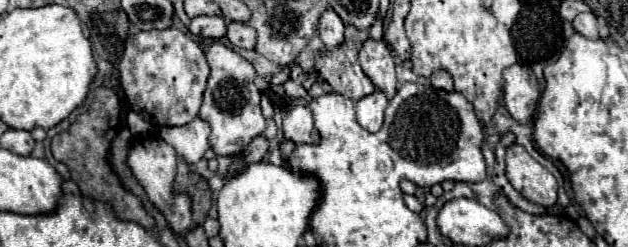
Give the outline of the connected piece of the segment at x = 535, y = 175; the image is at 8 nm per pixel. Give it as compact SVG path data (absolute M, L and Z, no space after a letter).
M509 145L507 155L507 177L511 185L531 203L553 207L557 203L557 179L539 165L521 145Z

